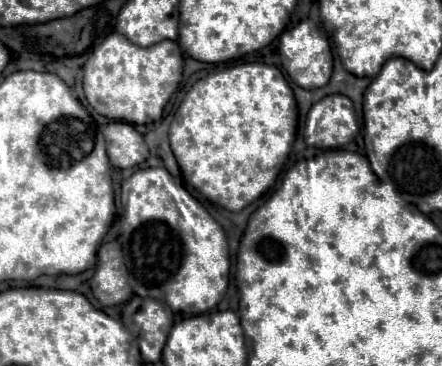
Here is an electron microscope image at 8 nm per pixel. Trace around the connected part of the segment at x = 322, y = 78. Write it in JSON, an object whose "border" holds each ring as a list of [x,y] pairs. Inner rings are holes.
{"border":[[[306,19],[298,23],[294,29],[288,29],[280,35],[280,61],[282,67],[288,71],[292,81],[304,89],[324,87],[333,72],[333,56],[328,39],[320,33],[314,21]]]}

